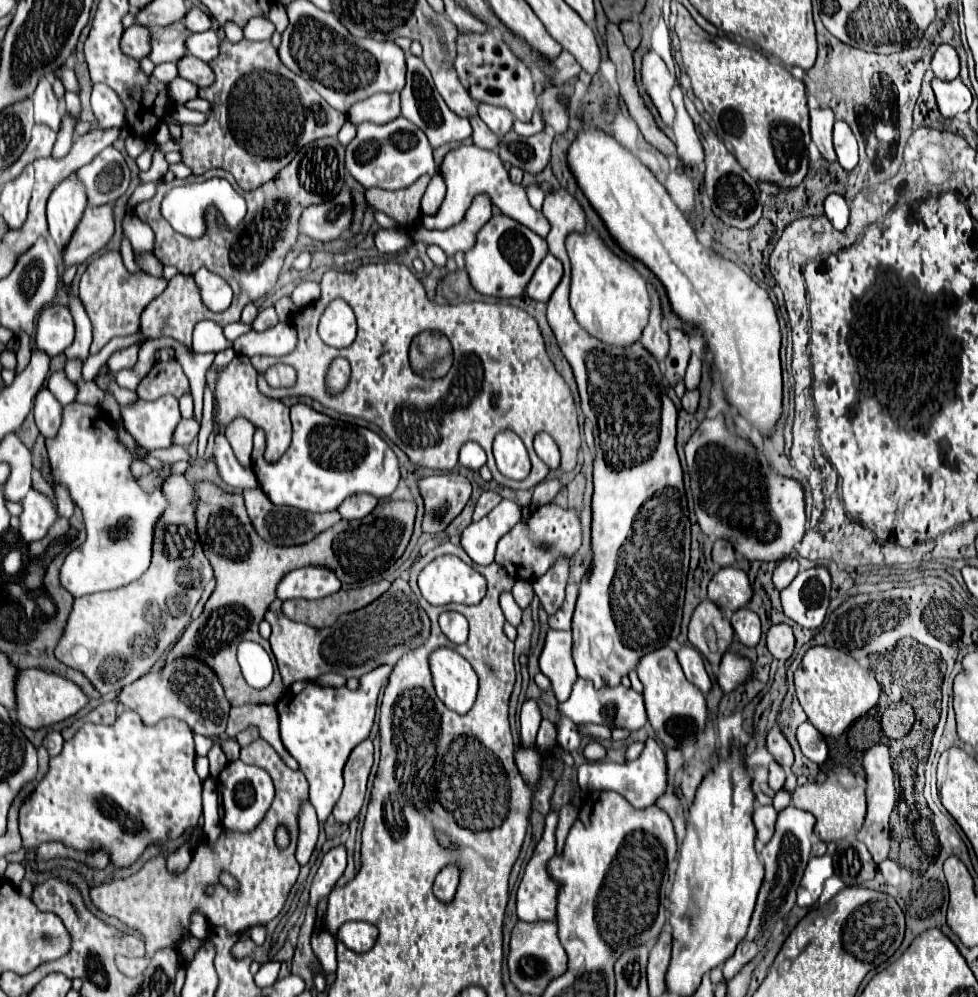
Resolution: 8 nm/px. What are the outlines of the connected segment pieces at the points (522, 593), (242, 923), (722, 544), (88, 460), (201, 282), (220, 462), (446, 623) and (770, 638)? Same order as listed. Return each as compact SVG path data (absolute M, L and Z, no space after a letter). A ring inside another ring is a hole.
M518 580L512 588L512 594L518 602L520 608L528 608L528 604L532 602L532 596L534 596L534 590L532 590L532 582L526 582L526 580Z
M262 738L244 746L240 760L268 770L276 788L274 802L254 832L242 834L223 830L216 842L216 848L210 848L208 844L202 842L196 848L194 858L184 874L178 876L170 874L166 870L164 856L156 856L148 860L142 866L142 870L136 872L134 876L116 878L90 890L90 900L100 912L118 918L128 928L138 930L144 936L146 944L144 958L116 962L122 974L126 976L142 974L156 950L176 946L180 942L180 936L182 938L186 936L188 922L194 910L200 910L210 924L226 926L232 932L244 932L254 924L268 924L272 918L280 914L290 894L290 886L296 882L301 868L295 857L298 842L297 815L301 804L309 798L309 784L300 770L288 768L276 754L276 750ZM279 825L288 828L290 834L290 846L284 850L280 850L274 842L274 830ZM222 870L230 872L240 882L238 894L230 894L226 888L220 886L218 872ZM208 884L216 886L216 892L212 896L206 896L204 892Z
M716 540L712 548L712 562L722 568L722 566L732 566L734 564L734 548L728 544L728 540Z
M64 406L60 432L52 440L46 440L46 450L56 474L54 478L68 486L86 524L86 540L66 556L60 568L62 586L74 598L80 598L92 592L116 590L140 578L150 566L154 524L166 508L162 490L158 488L148 494L136 484L130 472L134 458L116 440L108 418L94 406Z
M200 268L194 274L194 282L200 290L202 302L212 310L212 312L220 312L226 310L232 302L232 288L224 282L224 278L216 276L214 272Z
M216 434L216 446L214 446L214 456L216 456L216 466L220 468L220 476L222 480L232 486L232 488L256 488L258 482L256 482L256 476L252 472L252 468L246 468L242 466L234 452L232 452L232 446L228 444L226 436L224 434Z
M444 612L440 616L440 628L454 644L464 644L468 638L468 622L460 612Z
M776 624L766 634L768 652L778 660L788 660L794 652L794 634L788 624Z

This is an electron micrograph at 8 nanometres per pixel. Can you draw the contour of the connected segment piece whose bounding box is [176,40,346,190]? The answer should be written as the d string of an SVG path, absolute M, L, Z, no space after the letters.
M222 40L220 54L208 64L216 76L214 84L198 90L198 96L206 98L212 106L208 112L208 118L202 126L182 126L182 136L176 140L180 144L182 162L192 170L194 176L204 174L210 164L210 168L228 170L236 178L242 190L252 190L272 180L280 172L280 168L290 164L290 160L296 156L296 152L302 146L318 138L336 136L342 124L346 122L346 114L332 108L314 88L310 88L310 84L304 78L296 76L292 70L280 64L278 50L268 40L264 42L240 40L238 44Z

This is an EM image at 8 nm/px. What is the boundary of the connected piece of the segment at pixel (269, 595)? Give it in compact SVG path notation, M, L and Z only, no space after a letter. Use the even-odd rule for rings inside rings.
M200 482L194 486L198 496L196 506L196 526L200 542L204 544L204 556L212 564L216 588L208 598L202 614L188 624L182 638L168 652L164 666L178 658L198 658L208 664L220 676L224 692L232 706L242 704L276 704L286 692L275 657L268 640L260 638L258 624L264 620L264 614L270 602L276 598L276 584L294 568L304 566L324 566L334 570L336 578L342 584L354 584L372 576L382 574L392 566L402 552L412 534L416 504L412 500L384 500L380 502L366 518L362 520L340 520L332 528L324 530L316 540L310 540L302 546L274 546L264 542L250 524L250 518L244 508L240 494L230 494L220 490L212 482ZM242 640L260 642L274 663L274 676L268 688L256 690L246 684L238 660L236 648Z

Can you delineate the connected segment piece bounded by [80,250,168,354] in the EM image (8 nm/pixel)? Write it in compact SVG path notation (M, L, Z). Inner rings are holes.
M108 250L100 258L94 258L80 280L80 298L92 320L94 340L90 354L98 354L114 336L130 336L138 332L138 322L142 310L166 288L164 278L154 278L142 272L128 272L120 250Z

